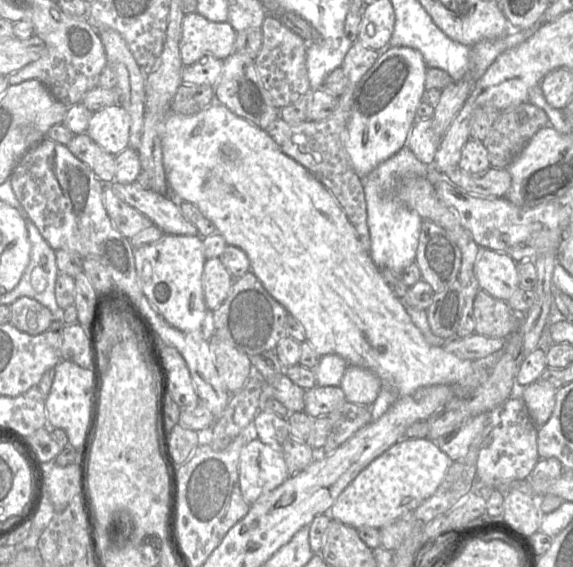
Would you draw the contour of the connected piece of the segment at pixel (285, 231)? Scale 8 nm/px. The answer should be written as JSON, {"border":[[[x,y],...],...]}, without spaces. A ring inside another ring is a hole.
{"border":[[[217,101],[191,116],[170,112],[162,137],[162,159],[167,184],[173,198],[194,204],[215,225],[217,232],[224,237],[227,245],[234,245],[246,253],[250,262],[250,271],[288,314],[301,323],[305,331],[305,341],[318,355],[336,354],[342,357],[348,365],[372,371],[380,379],[382,386],[390,385],[398,397],[410,395],[421,387],[439,384],[458,385],[473,373],[473,360],[460,359],[445,351],[443,347],[430,345],[425,340],[421,331],[412,322],[402,301],[394,295],[372,261],[370,254],[362,247],[352,224],[335,197],[306,168],[286,155],[265,130],[238,117]]]}

